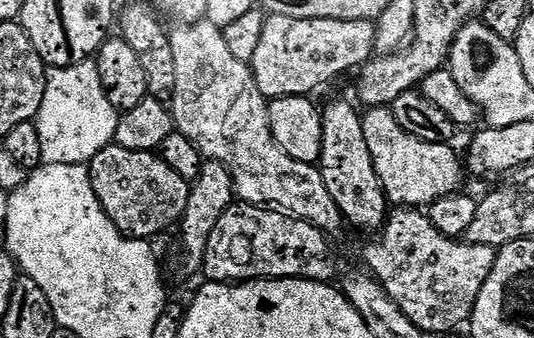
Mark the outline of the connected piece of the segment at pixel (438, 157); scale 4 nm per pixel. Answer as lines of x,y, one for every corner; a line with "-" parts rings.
389,107
369,109
362,116
361,122
363,139
367,139
379,183
390,206
428,207
462,188
463,161
462,158
461,161
457,158
452,144
427,143
423,139
415,139
415,135
399,127
399,119
395,119
393,110

